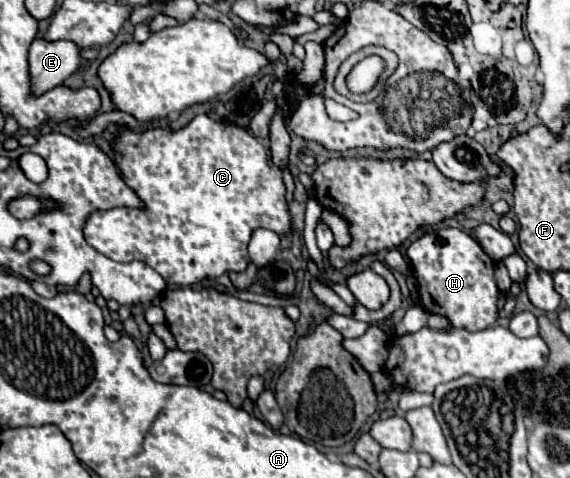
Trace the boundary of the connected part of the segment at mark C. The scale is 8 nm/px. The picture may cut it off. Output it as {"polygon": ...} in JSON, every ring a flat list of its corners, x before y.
{"polygon":[[200,114,178,132,122,130,114,150,120,154,118,160,126,184,144,200,144,208,96,210,84,224,84,238,100,254,116,262,140,260,152,266,166,284,190,286,204,278,218,278,224,272,246,270,246,248,250,234,256,228,268,228,280,236,290,230,282,170,270,164,266,148,252,134,230,122,216,122,206,114]]}

